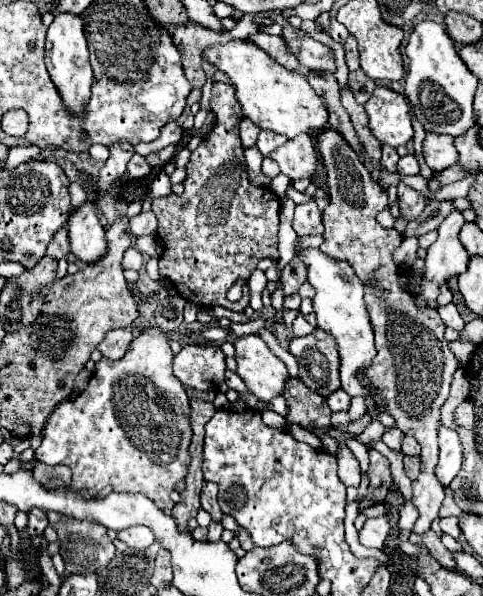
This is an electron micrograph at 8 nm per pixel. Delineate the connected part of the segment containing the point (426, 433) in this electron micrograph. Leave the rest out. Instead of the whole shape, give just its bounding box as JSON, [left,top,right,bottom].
[317,126,459,534]

